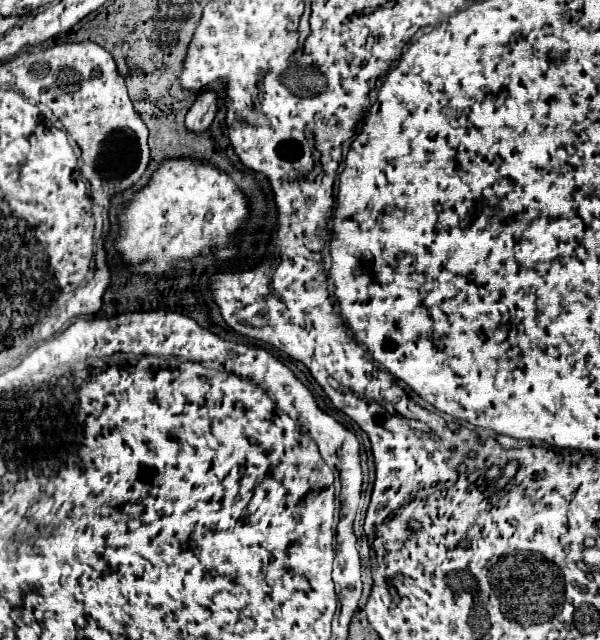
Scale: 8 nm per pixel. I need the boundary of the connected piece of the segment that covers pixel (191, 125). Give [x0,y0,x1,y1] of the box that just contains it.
[186,92,216,136]

